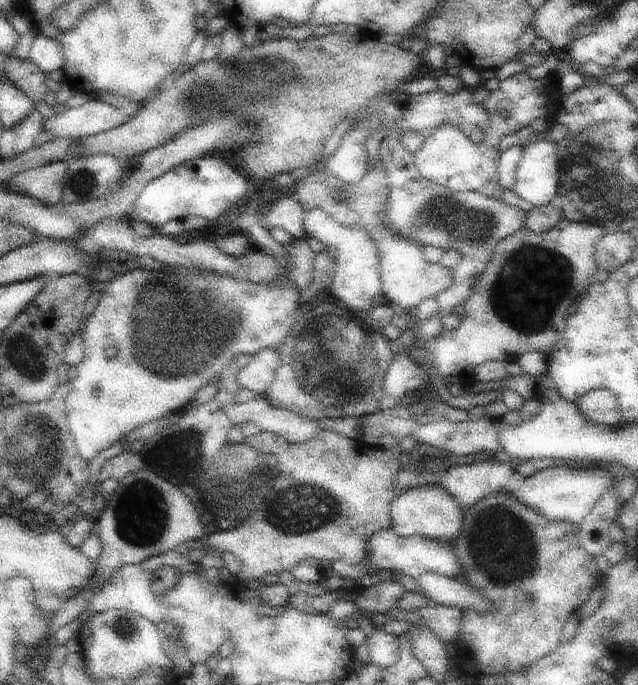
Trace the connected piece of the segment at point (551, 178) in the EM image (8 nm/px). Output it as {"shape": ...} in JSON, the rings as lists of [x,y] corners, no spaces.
{"shape":[[[549,138],[525,140],[523,156],[517,166],[517,176],[511,192],[531,206],[547,206],[557,202],[559,190],[559,162],[557,142]]]}

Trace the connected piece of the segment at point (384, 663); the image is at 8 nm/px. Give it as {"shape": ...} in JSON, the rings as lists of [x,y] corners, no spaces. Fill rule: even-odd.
{"shape":[[[373,628],[373,634],[367,636],[367,648],[369,648],[369,666],[379,666],[389,668],[397,662],[399,658],[399,638],[383,632],[379,628]]]}

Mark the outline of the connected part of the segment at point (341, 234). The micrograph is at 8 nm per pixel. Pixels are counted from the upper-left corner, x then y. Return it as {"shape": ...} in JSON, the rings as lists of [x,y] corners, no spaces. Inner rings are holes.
{"shape":[[[307,206],[303,208],[303,228],[307,238],[315,238],[323,246],[333,246],[335,248],[335,270],[331,276],[331,292],[341,300],[341,306],[347,306],[351,312],[367,312],[377,304],[377,298],[383,296],[381,292],[381,276],[379,276],[379,254],[369,238],[369,232],[365,226],[353,224],[353,226],[341,226],[333,222],[323,208],[317,206]]]}

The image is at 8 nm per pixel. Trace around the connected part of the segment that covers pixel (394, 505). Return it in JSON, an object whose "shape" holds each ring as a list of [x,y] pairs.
{"shape":[[[427,484],[421,488],[409,488],[401,492],[391,502],[391,532],[395,536],[423,536],[429,540],[453,542],[461,528],[461,506],[459,502],[443,488],[443,484]]]}

